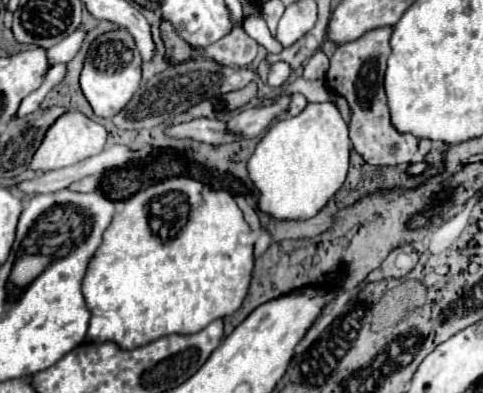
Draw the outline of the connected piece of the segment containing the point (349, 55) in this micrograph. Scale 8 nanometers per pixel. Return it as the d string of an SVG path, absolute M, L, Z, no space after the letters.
M381 27L365 33L357 41L339 45L333 57L329 59L329 69L327 69L327 85L339 93L341 97L347 99L349 109L351 109L351 121L349 121L349 133L351 133L351 143L353 149L371 165L403 165L411 163L415 153L417 153L417 139L409 133L401 135L393 129L389 121L389 109L387 109L387 99L385 99L385 89L383 89L383 73L385 73L385 63L391 53L389 47L389 37L393 29L391 27Z

